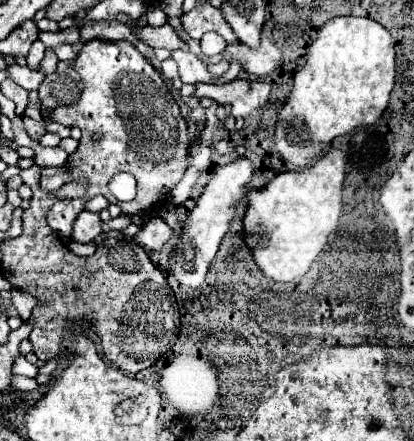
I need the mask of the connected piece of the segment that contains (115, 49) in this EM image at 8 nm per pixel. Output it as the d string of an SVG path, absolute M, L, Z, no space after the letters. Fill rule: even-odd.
M93 39L83 45L71 67L81 75L85 89L77 103L53 109L53 121L67 127L79 127L83 137L77 151L69 155L65 163L67 171L55 177L41 177L41 189L53 193L67 183L67 179L77 179L79 175L87 177L89 187L83 199L57 201L49 209L47 223L59 237L71 237L73 221L95 195L107 197L107 201L119 205L125 215L159 209L171 189L185 175L191 145L187 121L181 117L173 93L155 67L129 41ZM93 133L101 133L99 143L91 141ZM119 171L127 171L137 179L137 197L129 203L117 201L107 189L109 179Z

